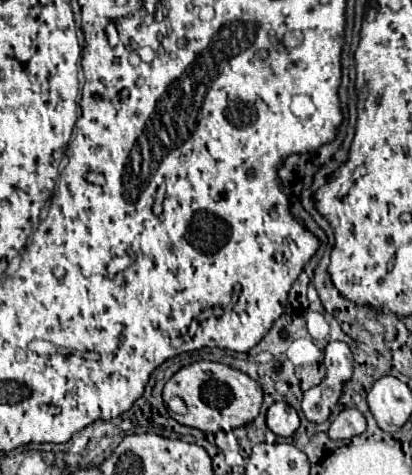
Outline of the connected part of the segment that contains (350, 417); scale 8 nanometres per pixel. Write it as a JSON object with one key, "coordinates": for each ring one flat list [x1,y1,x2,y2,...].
{"coordinates":[[343,409,331,423,327,435,331,439,349,439,365,431,365,417,357,409]]}

